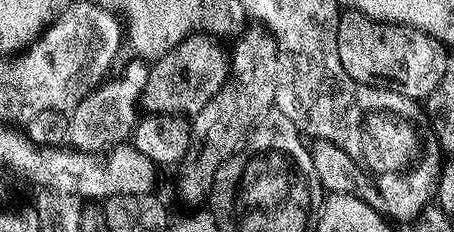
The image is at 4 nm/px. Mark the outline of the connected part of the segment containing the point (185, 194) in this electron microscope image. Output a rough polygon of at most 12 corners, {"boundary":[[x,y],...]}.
{"boundary":[[249,26],[221,88],[192,113],[175,168],[190,210],[274,107],[277,43]]}

